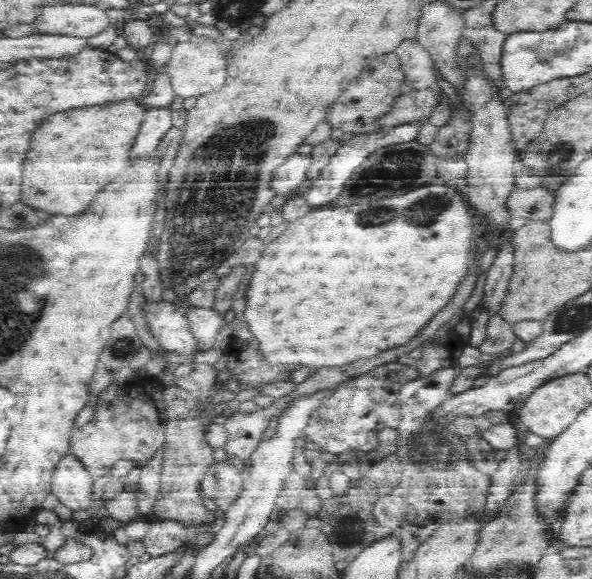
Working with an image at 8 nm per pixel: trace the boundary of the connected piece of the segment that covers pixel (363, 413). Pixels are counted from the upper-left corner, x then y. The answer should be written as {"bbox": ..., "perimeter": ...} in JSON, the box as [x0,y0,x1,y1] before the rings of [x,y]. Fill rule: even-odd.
{"bbox":[303,361,418,455],"perimeter":[[[389,361],[369,372],[348,378],[327,392],[319,406],[310,412],[303,434],[315,442],[317,448],[336,455],[354,448],[377,448],[379,434],[383,430],[397,429],[400,424],[402,416],[397,396],[401,386],[418,376],[415,369]],[[319,418],[323,418],[326,423],[322,424]]]}

